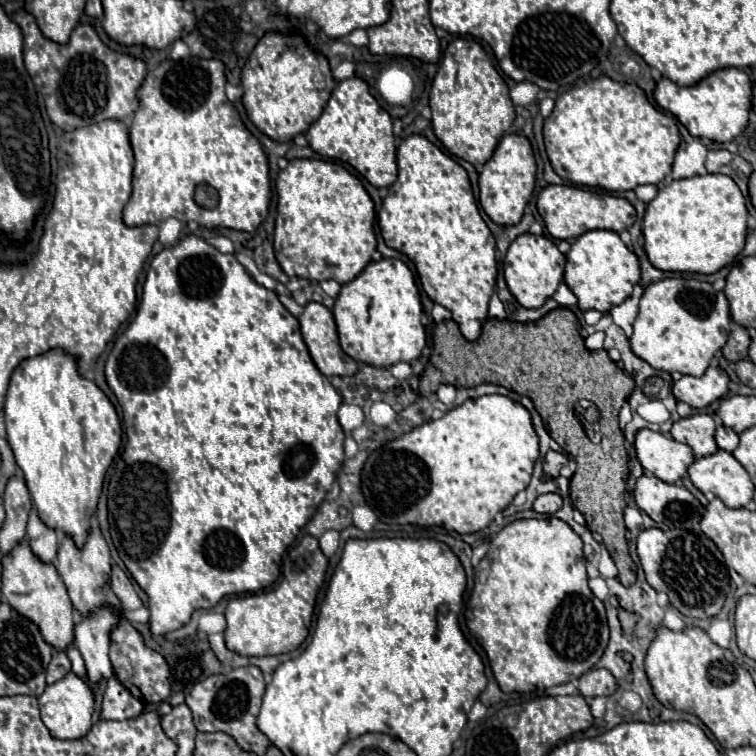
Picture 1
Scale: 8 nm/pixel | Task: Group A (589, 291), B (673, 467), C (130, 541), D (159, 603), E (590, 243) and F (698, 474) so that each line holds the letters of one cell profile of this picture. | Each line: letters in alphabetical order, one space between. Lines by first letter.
A E
B
C D
F

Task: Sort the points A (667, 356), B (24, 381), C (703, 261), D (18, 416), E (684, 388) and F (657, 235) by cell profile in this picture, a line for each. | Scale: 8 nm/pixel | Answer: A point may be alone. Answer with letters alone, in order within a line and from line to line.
A
B D
C F
E

